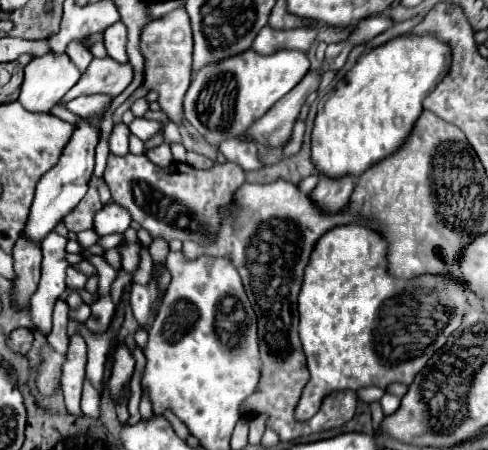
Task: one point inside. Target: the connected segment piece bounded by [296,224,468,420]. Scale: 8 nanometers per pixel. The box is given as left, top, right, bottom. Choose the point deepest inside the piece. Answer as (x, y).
(360, 326)

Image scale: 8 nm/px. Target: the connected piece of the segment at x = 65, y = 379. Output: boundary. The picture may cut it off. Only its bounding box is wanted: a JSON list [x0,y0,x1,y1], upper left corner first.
[60,332,86,416]

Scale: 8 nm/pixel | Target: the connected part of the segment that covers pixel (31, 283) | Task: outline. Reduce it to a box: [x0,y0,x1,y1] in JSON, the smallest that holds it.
[14,234,42,308]

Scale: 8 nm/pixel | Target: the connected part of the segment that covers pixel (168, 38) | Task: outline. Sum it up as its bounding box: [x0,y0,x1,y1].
[140,6,192,124]

